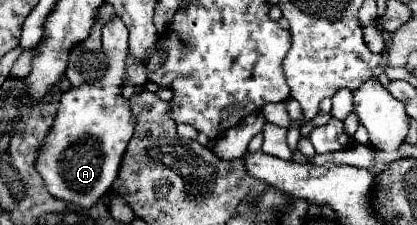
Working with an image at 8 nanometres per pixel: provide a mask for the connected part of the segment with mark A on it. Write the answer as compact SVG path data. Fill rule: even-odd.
M118 17L102 27L102 49L108 63L106 75L100 81L72 87L62 95L52 133L48 135L48 141L44 141L40 161L36 161L36 167L54 197L86 209L112 187L124 149L134 131L134 117L128 109L128 101L120 97L128 59L128 29Z

